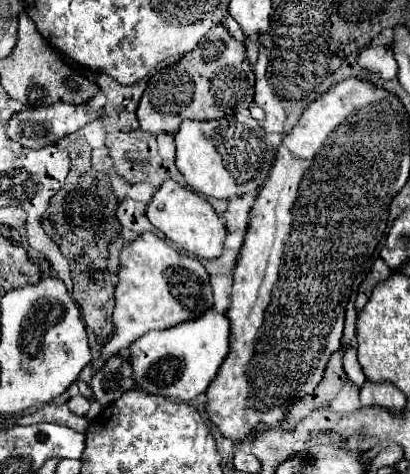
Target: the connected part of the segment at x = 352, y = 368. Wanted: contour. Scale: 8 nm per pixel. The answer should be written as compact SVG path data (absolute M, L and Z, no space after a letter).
M347 347L343 351L343 369L345 369L345 375L355 383L355 385L363 385L365 383L365 373L357 361L357 349L355 347Z

